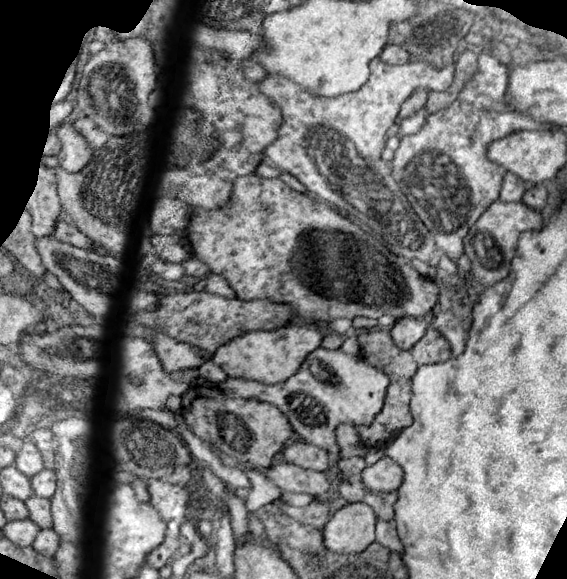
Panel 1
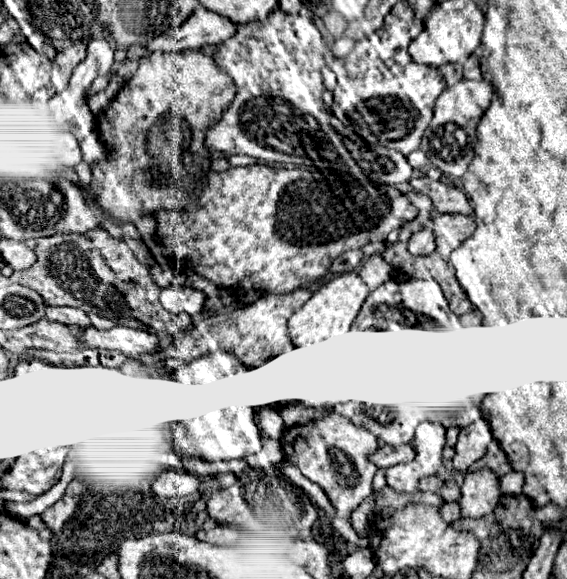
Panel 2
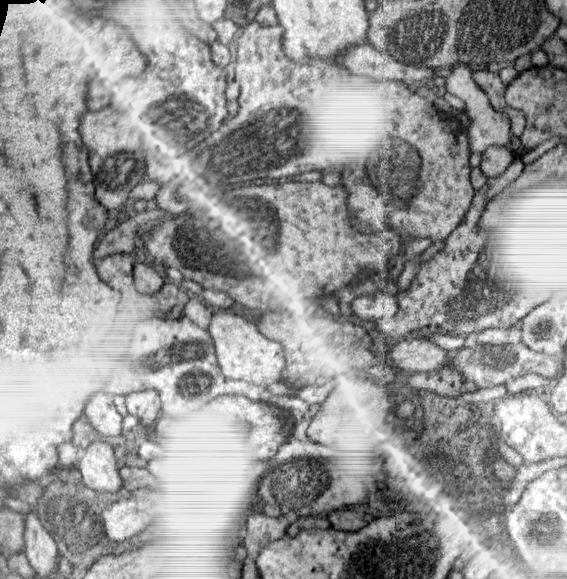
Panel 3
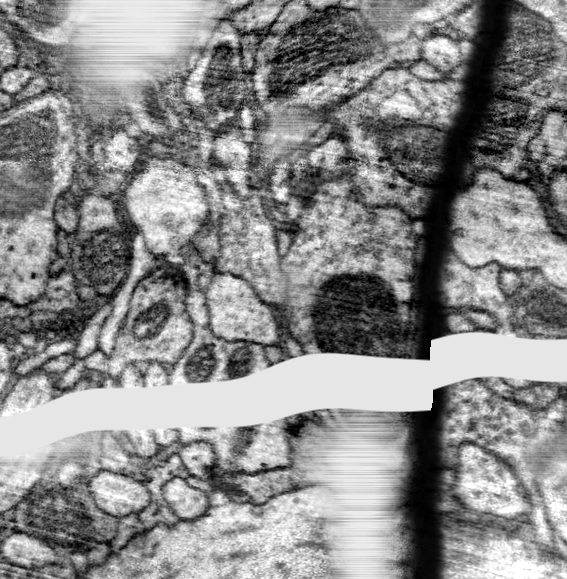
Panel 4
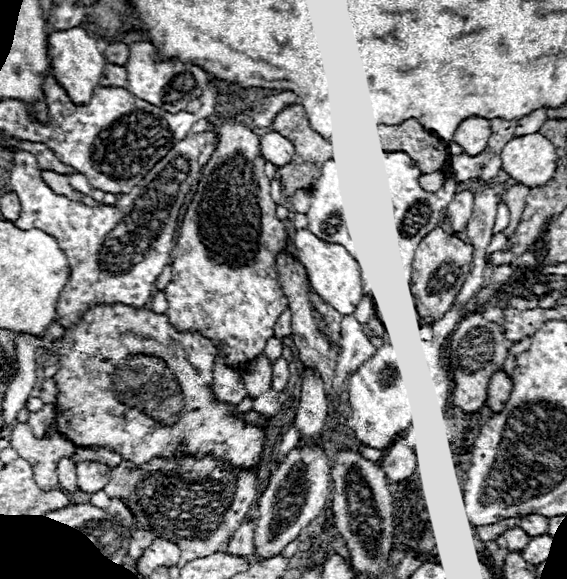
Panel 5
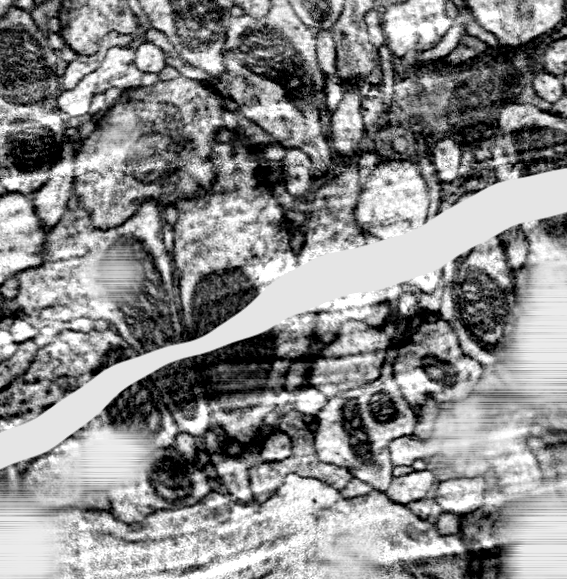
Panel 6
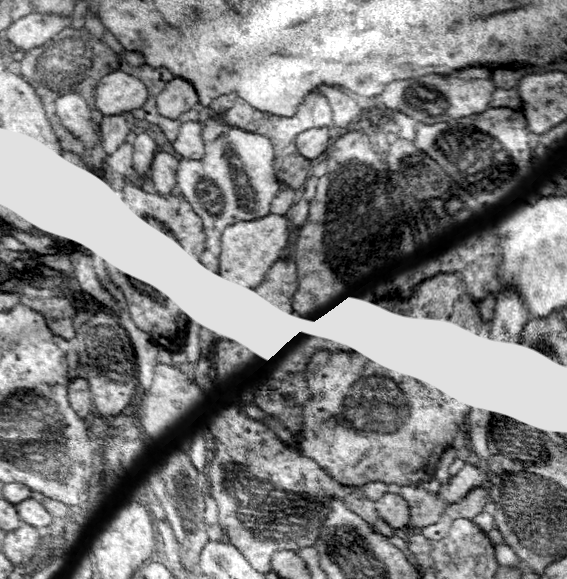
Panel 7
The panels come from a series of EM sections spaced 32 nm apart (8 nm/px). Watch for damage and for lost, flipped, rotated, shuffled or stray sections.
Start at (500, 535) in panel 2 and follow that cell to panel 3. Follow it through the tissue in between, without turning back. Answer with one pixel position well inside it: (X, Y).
(72, 514)

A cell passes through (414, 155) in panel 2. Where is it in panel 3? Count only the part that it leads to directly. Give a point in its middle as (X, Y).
(144, 191)

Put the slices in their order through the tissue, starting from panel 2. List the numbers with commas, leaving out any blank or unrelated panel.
2, 6, 3, 7, 4, 1, 5

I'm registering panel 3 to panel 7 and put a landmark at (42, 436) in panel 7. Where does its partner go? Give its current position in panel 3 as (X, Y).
(392, 559)

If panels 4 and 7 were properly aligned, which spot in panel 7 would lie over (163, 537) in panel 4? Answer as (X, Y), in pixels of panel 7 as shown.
(155, 56)

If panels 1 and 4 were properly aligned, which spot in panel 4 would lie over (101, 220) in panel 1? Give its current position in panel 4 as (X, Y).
(277, 57)

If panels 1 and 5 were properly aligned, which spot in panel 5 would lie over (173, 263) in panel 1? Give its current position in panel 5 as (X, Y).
(271, 373)

